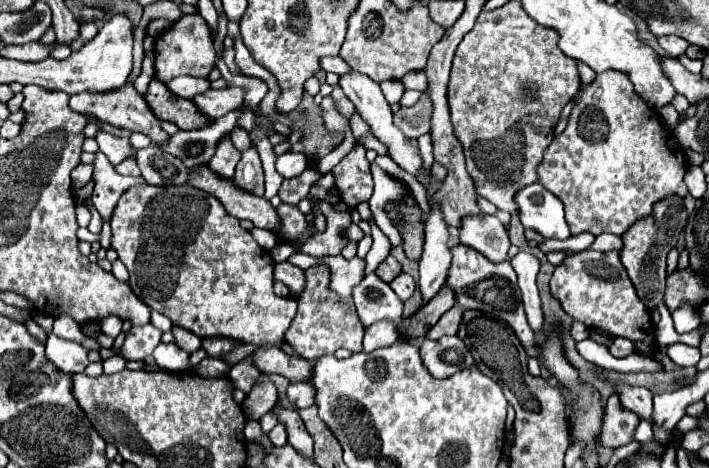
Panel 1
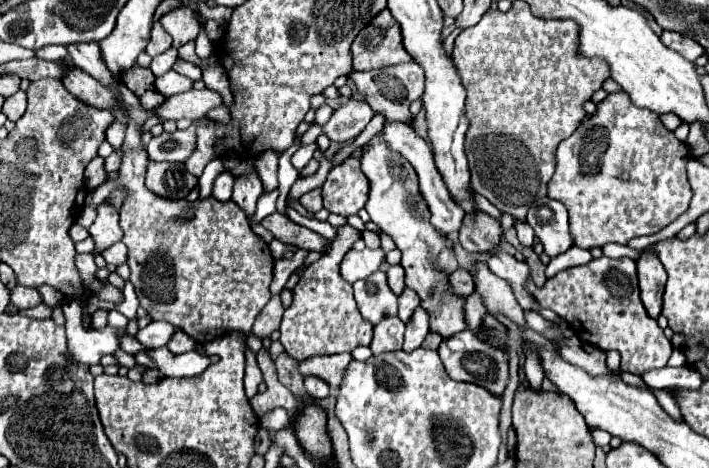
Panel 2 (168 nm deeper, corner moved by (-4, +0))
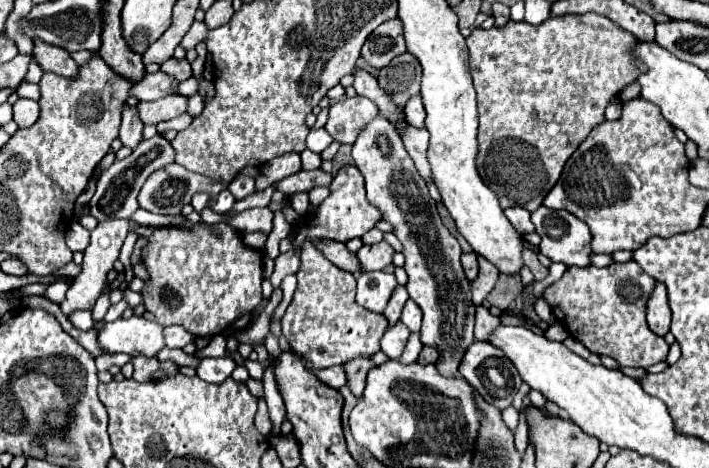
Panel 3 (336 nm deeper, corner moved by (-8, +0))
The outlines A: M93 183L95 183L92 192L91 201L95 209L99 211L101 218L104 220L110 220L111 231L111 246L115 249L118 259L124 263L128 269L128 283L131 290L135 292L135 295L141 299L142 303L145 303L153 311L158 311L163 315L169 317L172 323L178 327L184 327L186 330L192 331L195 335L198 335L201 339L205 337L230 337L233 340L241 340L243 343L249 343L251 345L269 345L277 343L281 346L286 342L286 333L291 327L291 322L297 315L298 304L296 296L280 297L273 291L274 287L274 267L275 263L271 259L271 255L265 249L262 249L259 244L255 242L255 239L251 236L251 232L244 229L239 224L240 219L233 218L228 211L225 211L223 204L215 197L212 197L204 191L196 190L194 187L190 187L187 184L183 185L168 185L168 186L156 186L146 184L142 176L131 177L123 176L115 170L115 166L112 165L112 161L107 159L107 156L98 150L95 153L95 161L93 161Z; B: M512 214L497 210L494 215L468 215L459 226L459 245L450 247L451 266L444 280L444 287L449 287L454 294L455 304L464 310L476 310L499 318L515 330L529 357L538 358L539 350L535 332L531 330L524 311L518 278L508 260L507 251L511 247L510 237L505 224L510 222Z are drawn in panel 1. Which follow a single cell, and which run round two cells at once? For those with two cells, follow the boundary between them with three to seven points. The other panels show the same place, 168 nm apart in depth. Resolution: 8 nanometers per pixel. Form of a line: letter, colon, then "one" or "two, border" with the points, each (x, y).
A: two, border (145, 184), (130, 186), (118, 198), (110, 214), (110, 219)
B: two, border (461, 244), (467, 244), (479, 250), (491, 260), (507, 260)

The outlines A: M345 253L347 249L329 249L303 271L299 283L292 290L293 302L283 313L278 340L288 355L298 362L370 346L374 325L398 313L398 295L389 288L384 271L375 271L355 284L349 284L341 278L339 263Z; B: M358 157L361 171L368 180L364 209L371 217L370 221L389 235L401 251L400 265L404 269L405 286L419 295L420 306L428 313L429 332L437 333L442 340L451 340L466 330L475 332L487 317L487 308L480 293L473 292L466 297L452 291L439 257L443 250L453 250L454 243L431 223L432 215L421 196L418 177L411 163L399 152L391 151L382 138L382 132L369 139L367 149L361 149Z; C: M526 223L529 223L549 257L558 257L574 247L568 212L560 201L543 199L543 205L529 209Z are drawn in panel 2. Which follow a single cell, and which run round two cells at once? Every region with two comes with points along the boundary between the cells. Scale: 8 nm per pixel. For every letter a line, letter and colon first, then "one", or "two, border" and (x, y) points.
A: two, border (352, 284), (353, 297), (359, 313), (373, 326)
B: two, border (466, 297), (463, 307), (465, 324), (468, 329)
C: one

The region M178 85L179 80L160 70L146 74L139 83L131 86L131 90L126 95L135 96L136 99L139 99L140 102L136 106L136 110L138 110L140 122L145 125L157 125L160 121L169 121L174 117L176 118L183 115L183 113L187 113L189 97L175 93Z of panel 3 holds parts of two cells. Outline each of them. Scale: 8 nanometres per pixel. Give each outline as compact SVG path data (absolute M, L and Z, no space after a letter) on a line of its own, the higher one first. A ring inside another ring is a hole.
M160 70L143 76L139 83L131 86L127 96L135 96L140 102L163 99L171 94L176 94L179 80L172 75Z
M171 94L155 101L139 102L136 106L140 122L145 125L157 125L160 121L169 121L187 113L189 97Z

